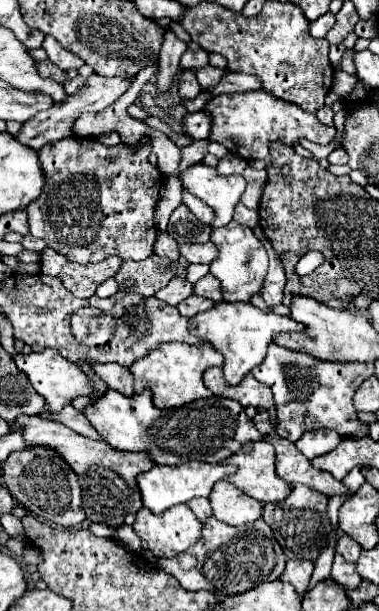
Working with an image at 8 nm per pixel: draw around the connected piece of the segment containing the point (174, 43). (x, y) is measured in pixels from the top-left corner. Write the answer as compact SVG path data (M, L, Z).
M166 29L164 43L160 49L160 67L158 67L158 89L166 91L172 83L174 73L178 71L178 63L182 53L186 51L186 43L180 41L172 29Z

